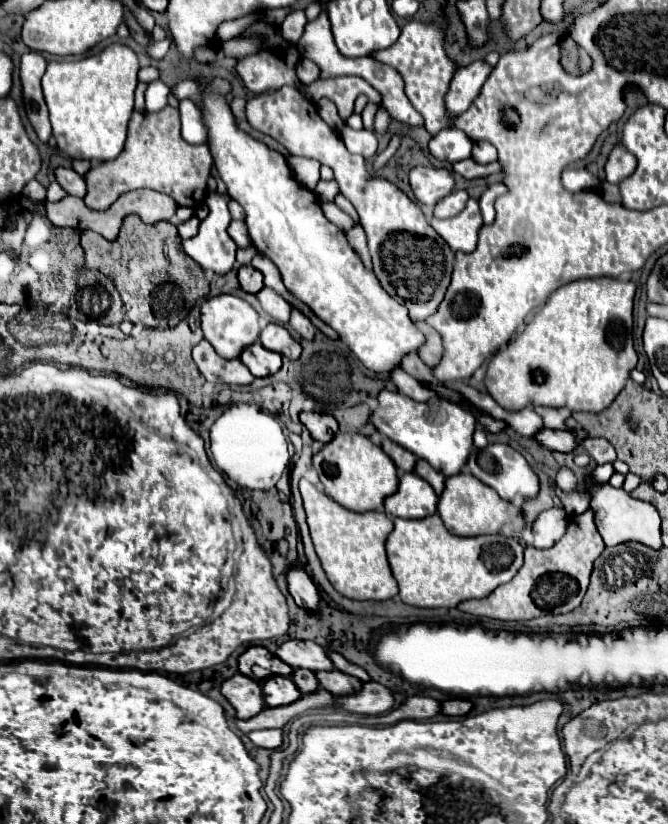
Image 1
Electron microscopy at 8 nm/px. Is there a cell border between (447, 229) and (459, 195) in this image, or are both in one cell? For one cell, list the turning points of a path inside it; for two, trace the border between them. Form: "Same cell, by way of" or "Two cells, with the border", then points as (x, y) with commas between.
Two cells, with the border (434, 217), (440, 219), (447, 219), (456, 216), (459, 212), (461, 212), (461, 210), (463, 210), (463, 208), (466, 206), (466, 203), (470, 198)

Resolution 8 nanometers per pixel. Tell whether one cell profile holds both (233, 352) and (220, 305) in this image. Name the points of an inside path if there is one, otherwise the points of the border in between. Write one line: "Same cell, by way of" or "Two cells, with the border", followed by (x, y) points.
Same cell, by way of (234, 351), (237, 323)

